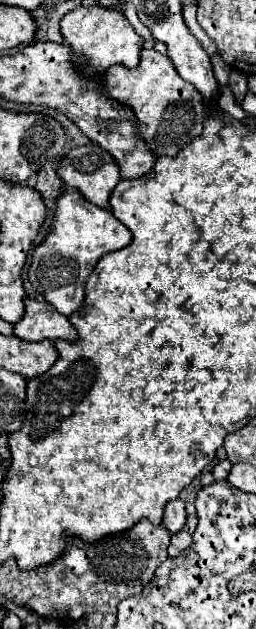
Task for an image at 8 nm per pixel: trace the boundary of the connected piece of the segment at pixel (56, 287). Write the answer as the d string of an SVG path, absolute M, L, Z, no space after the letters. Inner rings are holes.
M65 188L57 200L53 230L33 252L29 280L47 302L51 302L61 314L69 316L85 304L85 282L99 258L123 248L123 244L129 244L131 238L131 230L121 224L109 208L93 206L89 200L81 198L77 190Z

